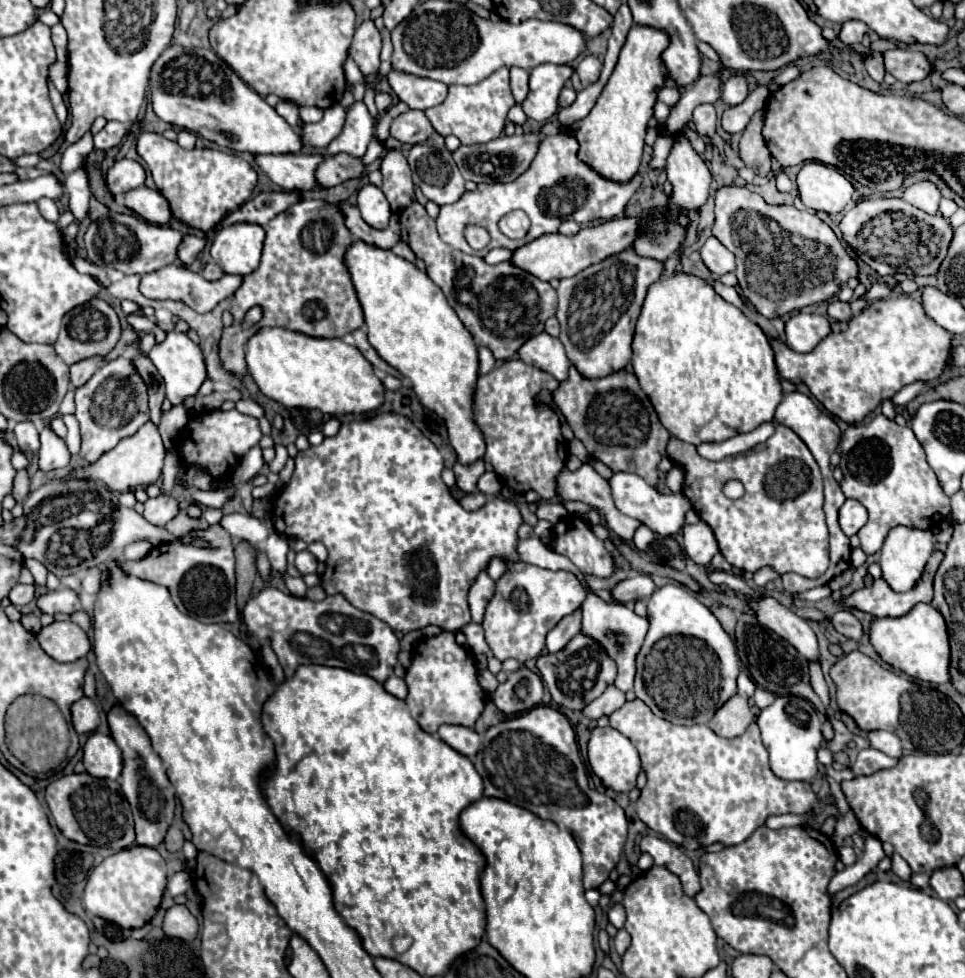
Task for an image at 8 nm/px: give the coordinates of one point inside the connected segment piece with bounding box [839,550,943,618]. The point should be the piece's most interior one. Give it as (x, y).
(880, 601)

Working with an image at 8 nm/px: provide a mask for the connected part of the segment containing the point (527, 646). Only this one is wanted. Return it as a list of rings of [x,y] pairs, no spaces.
[[[507,564],[507,572],[497,582],[497,592],[487,606],[483,628],[495,658],[515,658],[519,662],[537,658],[545,648],[547,632],[569,612],[585,602],[585,590],[571,572],[551,572],[533,564]]]

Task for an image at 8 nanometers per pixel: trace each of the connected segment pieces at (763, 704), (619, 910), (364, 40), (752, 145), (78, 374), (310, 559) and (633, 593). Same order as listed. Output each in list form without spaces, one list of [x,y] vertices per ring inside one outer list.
[[[757,688],[755,690],[755,696],[753,696],[753,700],[755,700],[755,704],[757,704],[757,708],[767,708],[767,706],[771,706],[773,702],[775,702],[775,694],[771,694],[771,692],[767,692],[767,690],[763,690],[763,688]]]
[[[613,904],[613,906],[609,908],[607,916],[609,916],[609,922],[611,922],[615,928],[623,928],[623,924],[625,924],[625,908],[623,908],[621,904]]]
[[[371,20],[363,22],[353,36],[349,56],[357,62],[365,76],[371,76],[379,70],[379,52],[381,52],[381,34]]]
[[[763,110],[755,112],[739,142],[741,158],[745,160],[745,164],[749,164],[755,170],[757,176],[767,176],[771,172],[771,154],[769,154],[763,134],[761,134],[763,118],[765,118]]]
[[[93,356],[93,358],[87,358],[87,360],[81,360],[81,362],[73,364],[71,366],[71,382],[73,382],[73,386],[75,388],[83,386],[95,374],[95,370],[99,368],[99,364],[103,360],[105,358],[101,358],[101,356]]]
[[[299,552],[297,554],[297,570],[301,574],[311,574],[317,570],[317,558],[311,552]]]
[[[631,574],[629,578],[621,580],[615,584],[609,592],[613,602],[627,604],[627,602],[637,602],[637,600],[647,600],[655,590],[655,584],[649,576],[645,574]]]

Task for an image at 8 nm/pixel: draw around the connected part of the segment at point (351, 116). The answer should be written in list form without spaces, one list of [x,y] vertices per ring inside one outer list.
[[[353,102],[345,112],[347,116],[345,116],[343,130],[327,146],[327,152],[329,154],[349,152],[351,156],[363,156],[375,134],[375,122],[363,102]]]

